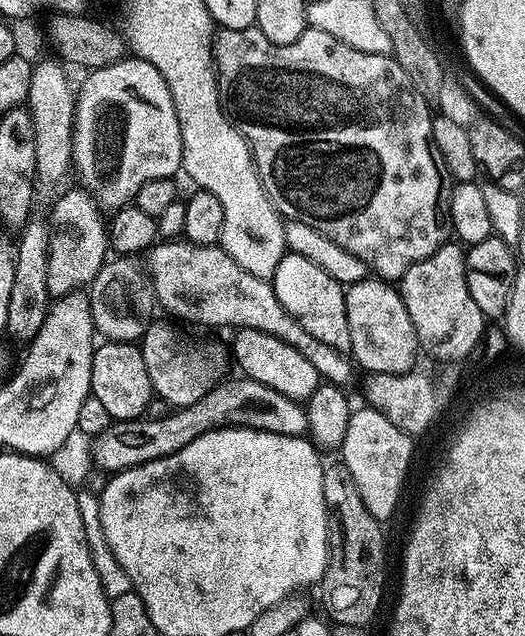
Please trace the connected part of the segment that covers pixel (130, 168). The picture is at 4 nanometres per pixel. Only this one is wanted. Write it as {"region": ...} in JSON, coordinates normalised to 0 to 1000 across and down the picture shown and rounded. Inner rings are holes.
{"region":[[[238,88],[229,96],[211,99],[208,104],[171,108],[162,116],[162,131],[150,135],[143,148],[143,171],[139,176],[139,259],[137,266],[147,267],[154,278],[152,291],[177,311],[187,325],[200,333],[221,333],[234,324],[248,322],[259,313],[261,303],[276,289],[288,283],[305,280],[326,280],[347,266],[345,259],[345,203],[341,189],[333,176],[333,164],[326,157],[326,145],[310,126],[307,115],[299,112],[284,97],[274,97],[270,91],[259,88]]]}

